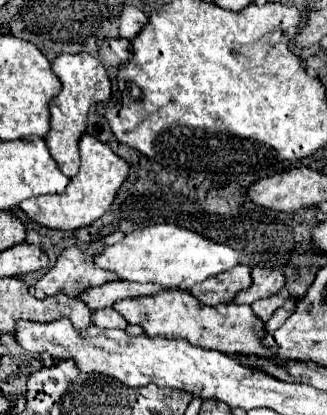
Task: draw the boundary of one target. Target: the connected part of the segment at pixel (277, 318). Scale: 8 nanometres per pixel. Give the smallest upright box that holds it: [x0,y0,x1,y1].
[265,308,291,332]

